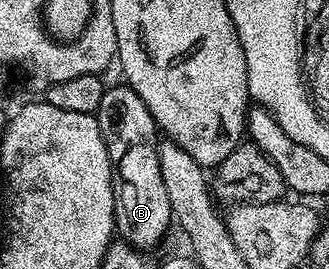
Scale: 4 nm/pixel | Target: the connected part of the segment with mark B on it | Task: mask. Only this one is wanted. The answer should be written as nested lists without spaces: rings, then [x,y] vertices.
[[[105,86],[95,114],[105,145],[109,149],[128,147],[114,159],[115,230],[133,249],[148,249],[144,247],[158,242],[174,223],[170,197],[166,197],[166,185],[162,185],[162,169],[158,169],[158,128],[138,93],[130,86],[119,86]]]

